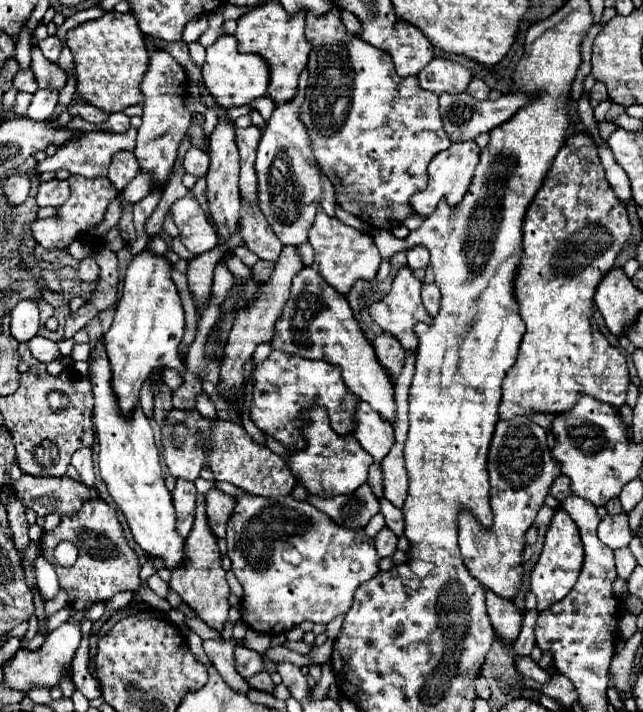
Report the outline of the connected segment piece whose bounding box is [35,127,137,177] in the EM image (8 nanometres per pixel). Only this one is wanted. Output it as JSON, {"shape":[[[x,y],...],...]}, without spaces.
{"shape":[[[129,127],[125,133],[119,135],[111,135],[111,133],[81,133],[77,139],[65,143],[63,147],[57,149],[57,153],[53,157],[47,157],[45,161],[39,161],[35,165],[35,173],[41,175],[45,171],[59,171],[59,169],[67,169],[69,173],[79,173],[85,177],[97,177],[97,175],[105,175],[105,169],[109,167],[109,161],[115,153],[119,151],[133,151],[136,145],[137,129]]]}

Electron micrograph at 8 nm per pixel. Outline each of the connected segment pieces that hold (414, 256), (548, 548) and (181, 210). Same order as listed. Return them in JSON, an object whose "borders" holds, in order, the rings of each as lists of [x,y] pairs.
{"borders":[[[[413,247],[407,251],[407,259],[409,259],[409,267],[411,269],[421,269],[429,265],[429,251],[423,247]]],[[[557,509],[555,517],[549,525],[549,531],[545,535],[545,545],[543,545],[541,557],[531,573],[531,591],[537,597],[537,609],[543,611],[549,605],[561,601],[577,583],[581,567],[583,567],[583,545],[581,545],[577,527],[573,525],[573,519],[563,509]]],[[[187,193],[183,199],[175,201],[171,207],[175,225],[181,231],[183,245],[193,253],[201,255],[205,251],[211,251],[217,247],[217,233],[209,225],[201,205],[193,197],[193,193]]]]}

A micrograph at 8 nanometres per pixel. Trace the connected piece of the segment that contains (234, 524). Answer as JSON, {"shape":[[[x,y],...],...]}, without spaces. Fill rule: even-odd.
{"shape":[[[257,495],[235,497],[235,509],[227,523],[227,545],[233,573],[245,589],[241,617],[247,627],[267,635],[287,633],[307,619],[327,625],[333,619],[333,603],[337,603],[337,615],[347,613],[353,603],[355,589],[379,573],[377,551],[373,549],[373,543],[363,529],[341,529],[341,525],[333,525],[333,521],[329,521],[329,517],[325,517],[325,513],[315,509],[311,503],[297,501],[291,495],[277,499]],[[285,543],[289,545],[289,553],[299,553],[299,563],[291,563],[287,559]]]}

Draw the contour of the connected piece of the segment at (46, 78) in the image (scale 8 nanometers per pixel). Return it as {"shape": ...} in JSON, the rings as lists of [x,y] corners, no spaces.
{"shape":[[[37,47],[31,49],[31,57],[33,57],[33,73],[35,79],[39,83],[41,89],[53,89],[53,91],[61,91],[67,83],[67,75],[59,69],[59,65],[45,61],[45,57],[41,57],[41,51]]]}

